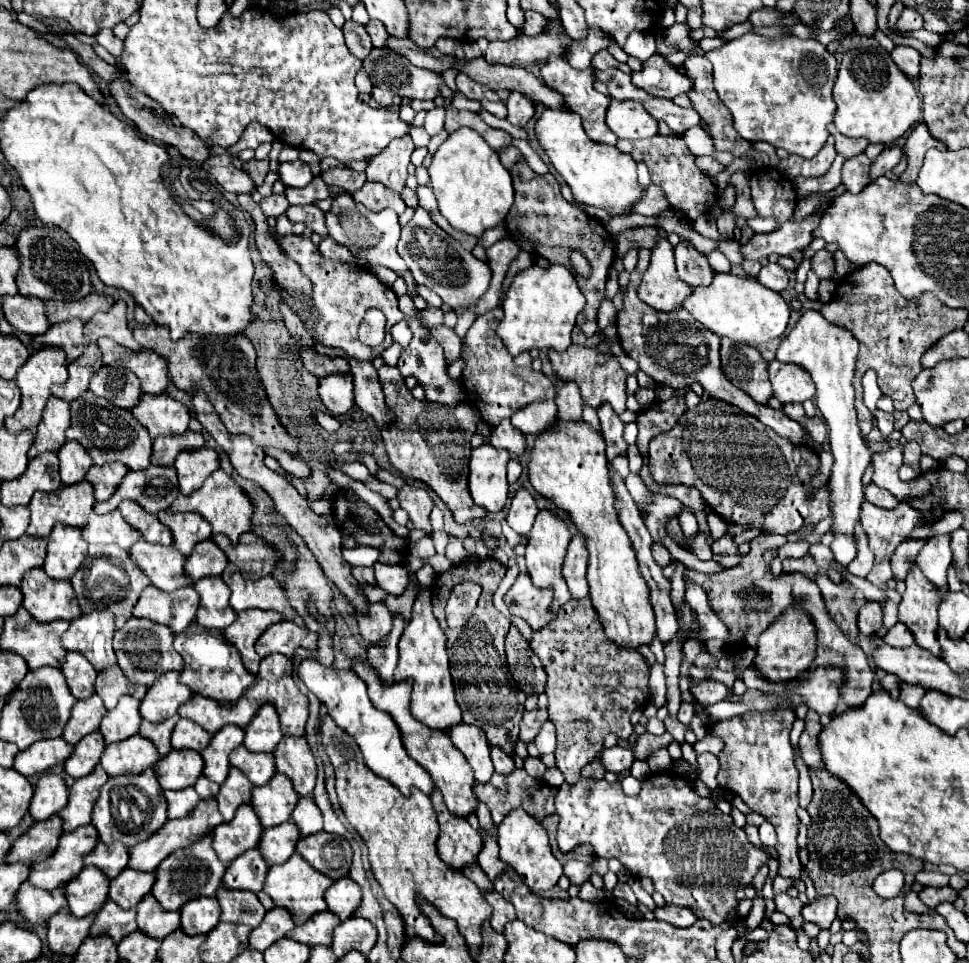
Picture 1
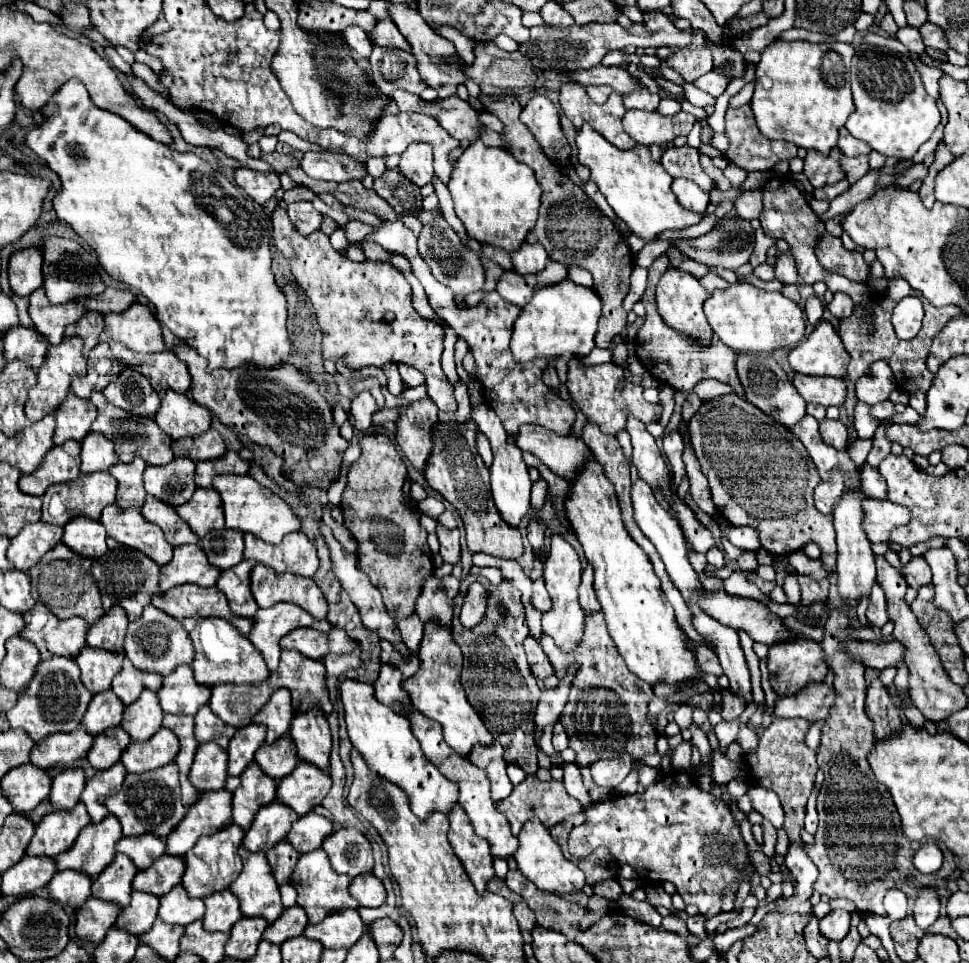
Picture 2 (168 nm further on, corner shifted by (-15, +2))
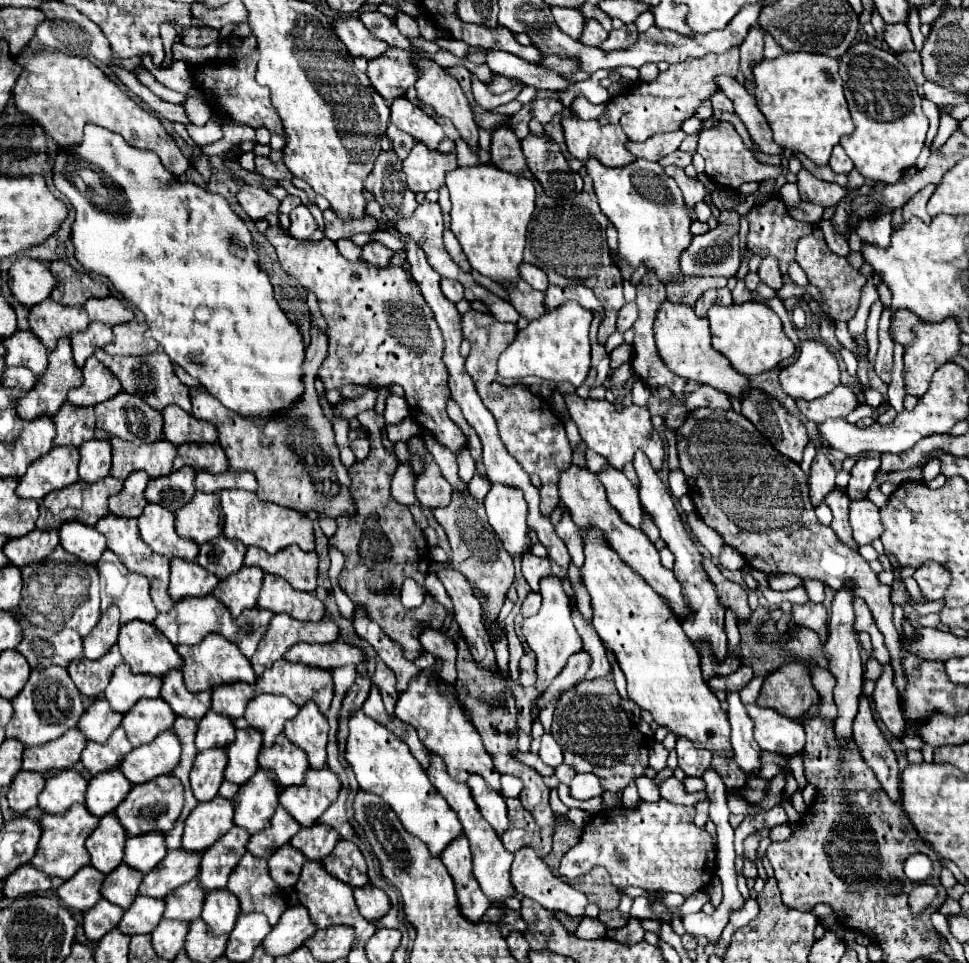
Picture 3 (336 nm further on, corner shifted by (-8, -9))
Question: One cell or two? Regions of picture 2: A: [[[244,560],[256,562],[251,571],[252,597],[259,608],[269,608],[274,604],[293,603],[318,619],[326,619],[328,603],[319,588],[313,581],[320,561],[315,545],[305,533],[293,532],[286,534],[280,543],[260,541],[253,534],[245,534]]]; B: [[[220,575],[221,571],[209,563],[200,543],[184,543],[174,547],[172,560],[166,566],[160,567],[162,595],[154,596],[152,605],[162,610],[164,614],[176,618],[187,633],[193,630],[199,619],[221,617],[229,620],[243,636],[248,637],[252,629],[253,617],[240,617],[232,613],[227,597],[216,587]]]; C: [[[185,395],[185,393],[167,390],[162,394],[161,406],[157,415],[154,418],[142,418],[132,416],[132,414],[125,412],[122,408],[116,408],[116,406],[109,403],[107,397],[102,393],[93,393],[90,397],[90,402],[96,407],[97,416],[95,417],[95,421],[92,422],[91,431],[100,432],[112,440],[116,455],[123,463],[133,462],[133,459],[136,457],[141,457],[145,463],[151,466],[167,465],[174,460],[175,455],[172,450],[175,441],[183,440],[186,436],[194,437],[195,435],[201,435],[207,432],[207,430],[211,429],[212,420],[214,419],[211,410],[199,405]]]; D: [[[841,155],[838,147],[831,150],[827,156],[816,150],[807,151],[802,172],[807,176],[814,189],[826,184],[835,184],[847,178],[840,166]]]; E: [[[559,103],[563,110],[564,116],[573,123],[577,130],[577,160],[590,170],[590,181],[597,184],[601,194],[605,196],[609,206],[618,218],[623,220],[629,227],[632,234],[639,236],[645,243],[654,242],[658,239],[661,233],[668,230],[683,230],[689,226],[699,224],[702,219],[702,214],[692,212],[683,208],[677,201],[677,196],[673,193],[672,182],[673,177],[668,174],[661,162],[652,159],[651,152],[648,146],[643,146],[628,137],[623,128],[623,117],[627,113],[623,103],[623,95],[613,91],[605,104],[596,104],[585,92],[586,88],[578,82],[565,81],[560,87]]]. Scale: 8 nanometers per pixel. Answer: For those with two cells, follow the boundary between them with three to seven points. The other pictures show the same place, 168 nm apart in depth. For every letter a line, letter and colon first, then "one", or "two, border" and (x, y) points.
A: two, border (256, 563), (264, 563), (278, 572), (290, 571), (312, 579)
B: two, border (215, 586), (201, 586), (187, 582), (171, 587), (162, 593)
C: two, border (154, 418), (154, 421), (174, 441)
D: one
E: two, border (578, 131), (586, 121), (612, 145), (620, 149), (629, 149), (637, 144)

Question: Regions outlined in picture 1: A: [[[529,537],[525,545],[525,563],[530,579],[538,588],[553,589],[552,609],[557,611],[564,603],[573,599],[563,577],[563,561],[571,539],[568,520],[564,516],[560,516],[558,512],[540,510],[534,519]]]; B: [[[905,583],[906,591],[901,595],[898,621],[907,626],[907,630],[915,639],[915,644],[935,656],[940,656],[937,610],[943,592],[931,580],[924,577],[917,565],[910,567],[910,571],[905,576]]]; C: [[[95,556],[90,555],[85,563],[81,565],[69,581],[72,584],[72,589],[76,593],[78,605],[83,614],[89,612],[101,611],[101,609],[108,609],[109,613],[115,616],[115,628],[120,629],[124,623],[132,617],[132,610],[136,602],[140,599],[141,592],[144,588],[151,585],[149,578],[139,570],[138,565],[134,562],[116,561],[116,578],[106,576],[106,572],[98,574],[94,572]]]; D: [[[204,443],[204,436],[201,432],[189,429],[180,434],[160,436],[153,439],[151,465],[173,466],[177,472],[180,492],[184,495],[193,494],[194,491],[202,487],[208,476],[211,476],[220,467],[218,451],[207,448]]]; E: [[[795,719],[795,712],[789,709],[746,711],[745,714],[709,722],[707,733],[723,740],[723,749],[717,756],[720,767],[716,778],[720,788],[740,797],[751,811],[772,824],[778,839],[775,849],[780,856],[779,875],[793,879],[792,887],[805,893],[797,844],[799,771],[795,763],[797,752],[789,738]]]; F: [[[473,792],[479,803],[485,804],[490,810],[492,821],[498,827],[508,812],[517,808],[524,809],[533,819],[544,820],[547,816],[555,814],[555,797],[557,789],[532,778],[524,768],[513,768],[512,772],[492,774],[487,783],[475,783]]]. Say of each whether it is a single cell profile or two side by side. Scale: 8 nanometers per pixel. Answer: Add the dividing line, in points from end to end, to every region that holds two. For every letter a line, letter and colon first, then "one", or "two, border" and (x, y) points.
A: one
B: one
C: one
D: two, border (203, 447), (182, 450), (175, 457), (173, 465)
E: one
F: one

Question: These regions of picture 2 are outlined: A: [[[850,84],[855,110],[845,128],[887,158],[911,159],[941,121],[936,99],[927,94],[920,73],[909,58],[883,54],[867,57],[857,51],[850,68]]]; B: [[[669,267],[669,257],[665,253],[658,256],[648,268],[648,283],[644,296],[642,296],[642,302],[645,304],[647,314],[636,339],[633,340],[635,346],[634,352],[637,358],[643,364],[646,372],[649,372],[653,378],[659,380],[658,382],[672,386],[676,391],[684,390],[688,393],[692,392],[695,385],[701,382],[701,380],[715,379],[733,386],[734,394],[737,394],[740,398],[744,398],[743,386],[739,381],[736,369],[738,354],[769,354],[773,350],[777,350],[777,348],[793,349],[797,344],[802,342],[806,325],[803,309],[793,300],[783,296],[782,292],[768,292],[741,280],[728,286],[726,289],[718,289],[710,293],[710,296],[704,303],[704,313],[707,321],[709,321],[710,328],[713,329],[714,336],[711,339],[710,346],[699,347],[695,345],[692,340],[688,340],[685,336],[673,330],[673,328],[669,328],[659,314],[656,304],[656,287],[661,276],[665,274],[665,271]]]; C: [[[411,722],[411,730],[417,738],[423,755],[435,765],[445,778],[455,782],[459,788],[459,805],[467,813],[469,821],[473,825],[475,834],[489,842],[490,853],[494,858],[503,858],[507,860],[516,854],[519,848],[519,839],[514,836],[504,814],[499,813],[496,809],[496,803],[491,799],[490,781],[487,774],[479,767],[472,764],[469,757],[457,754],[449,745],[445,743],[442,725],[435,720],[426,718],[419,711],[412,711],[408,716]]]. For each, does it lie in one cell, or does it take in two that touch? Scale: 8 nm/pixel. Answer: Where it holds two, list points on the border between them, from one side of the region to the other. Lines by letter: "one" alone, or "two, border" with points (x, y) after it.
A: one
B: two, border (714, 335), (725, 345), (737, 354)
C: one

